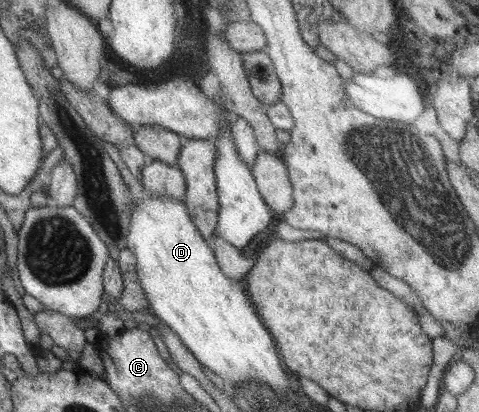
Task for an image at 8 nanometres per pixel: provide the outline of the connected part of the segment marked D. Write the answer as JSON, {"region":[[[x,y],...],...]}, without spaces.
{"region":[[[148,195],[136,204],[131,204],[129,231],[127,231],[127,248],[136,259],[134,270],[145,291],[149,310],[165,322],[180,337],[181,342],[195,355],[201,366],[205,366],[221,376],[225,382],[227,393],[233,391],[235,383],[243,383],[245,379],[255,379],[273,387],[275,391],[294,394],[291,382],[287,380],[281,358],[277,354],[277,346],[273,336],[257,314],[254,304],[245,291],[244,282],[229,279],[219,268],[210,241],[203,238],[197,225],[189,217],[189,211],[181,199],[153,197]]]}

